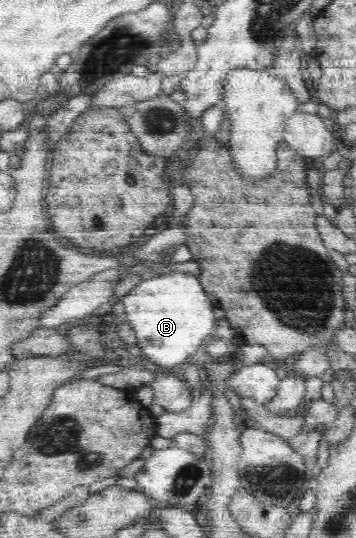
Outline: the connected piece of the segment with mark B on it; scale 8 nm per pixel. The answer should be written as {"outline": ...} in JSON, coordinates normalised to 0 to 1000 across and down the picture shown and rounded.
{"outline":[[[522,506],[452,509],[399,520],[346,554],[334,569],[334,576],[346,576],[346,595],[360,599],[379,617],[382,643],[396,647],[399,662],[430,678],[463,684],[483,684],[525,673],[537,658],[579,645],[579,638],[607,610],[598,572],[601,558],[573,541],[559,517]]]}

